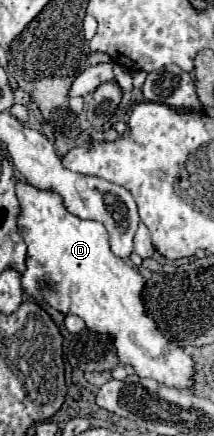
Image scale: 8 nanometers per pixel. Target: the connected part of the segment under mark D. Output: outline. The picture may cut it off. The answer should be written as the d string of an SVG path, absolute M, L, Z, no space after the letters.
M26 181L16 183L16 197L22 207L18 231L28 247L22 289L32 301L44 309L54 307L62 315L76 315L90 331L108 335L120 363L130 365L138 377L156 379L174 389L192 389L198 373L194 357L168 341L148 309L144 309L144 279L110 251L104 225L70 215L62 207L60 195L40 191Z

